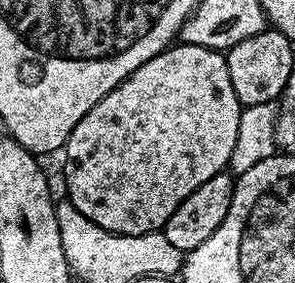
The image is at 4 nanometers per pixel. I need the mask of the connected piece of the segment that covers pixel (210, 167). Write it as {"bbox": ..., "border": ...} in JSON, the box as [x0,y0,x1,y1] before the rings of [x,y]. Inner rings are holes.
{"bbox":[63,42,242,235],"border":[[[182,42],[166,47],[164,51],[151,57],[151,61],[139,65],[135,73],[126,77],[114,91],[107,93],[107,97],[99,100],[86,113],[83,121],[75,125],[69,142],[63,148],[63,155],[69,158],[69,168],[65,171],[65,183],[69,186],[68,202],[73,203],[75,209],[83,213],[83,217],[95,221],[95,225],[116,235],[142,235],[148,231],[161,231],[171,213],[175,213],[175,209],[188,195],[195,193],[195,189],[199,189],[203,181],[211,181],[211,177],[228,168],[229,158],[235,149],[235,137],[239,137],[239,117],[242,110],[241,102],[235,97],[235,89],[231,85],[231,73],[227,73],[227,61],[222,52],[212,51],[203,45],[187,45]]]}

